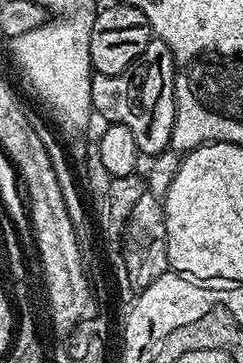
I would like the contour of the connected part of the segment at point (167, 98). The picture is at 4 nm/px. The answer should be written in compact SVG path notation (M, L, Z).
M156 39L149 41L143 55L139 55L139 59L135 59L127 71L119 75L99 73L94 76L91 83L94 114L98 118L106 117L106 122L127 127L127 131L135 135L138 154L156 155L166 152L171 131L175 127L174 72L173 56L167 43Z

